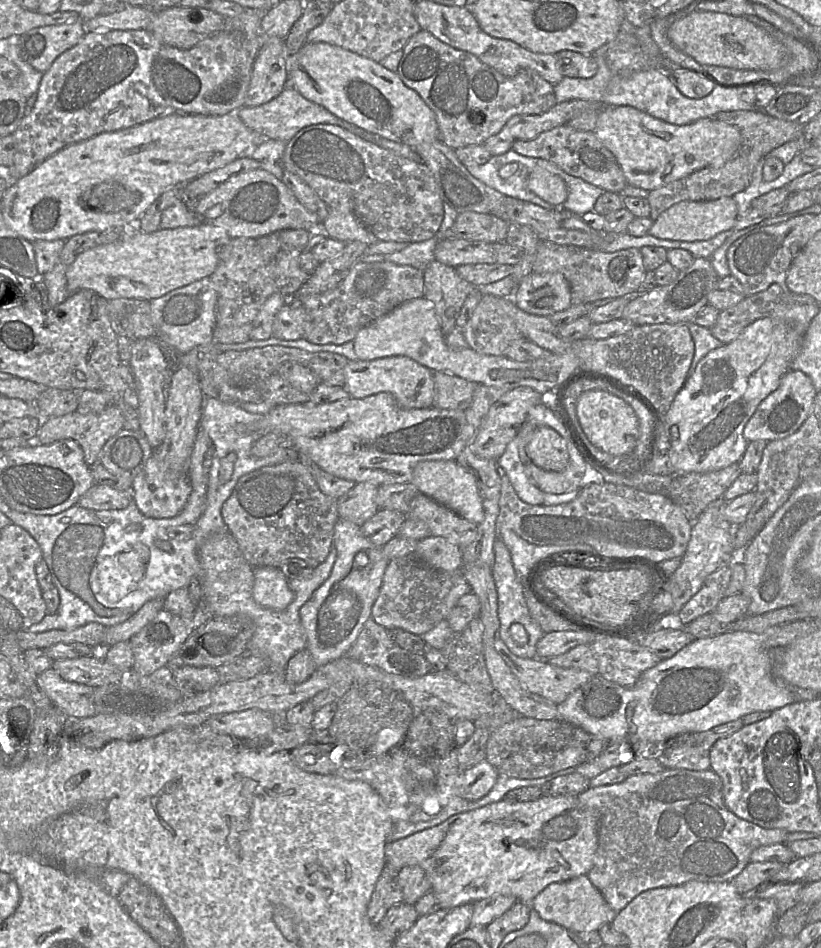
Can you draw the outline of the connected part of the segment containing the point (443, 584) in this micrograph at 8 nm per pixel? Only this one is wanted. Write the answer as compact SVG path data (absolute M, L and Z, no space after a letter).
M414 555L395 558L385 570L371 617L388 630L400 628L421 636L445 620L457 601L469 592L471 587L461 569L454 572L436 570Z

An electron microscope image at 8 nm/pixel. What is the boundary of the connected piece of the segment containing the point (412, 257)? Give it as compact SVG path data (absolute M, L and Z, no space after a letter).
M433 238L417 243L409 243L404 249L391 254L372 254L362 256L359 261L364 258L379 256L384 258L384 261L390 261L397 265L407 265L424 271L426 267L435 260L434 250L437 246L438 238Z

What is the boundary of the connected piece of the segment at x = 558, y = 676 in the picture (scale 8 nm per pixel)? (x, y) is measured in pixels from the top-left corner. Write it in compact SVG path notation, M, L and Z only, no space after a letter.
M499 637L494 648L527 690L555 704L563 702L593 676L586 670L553 665L548 659L518 657Z

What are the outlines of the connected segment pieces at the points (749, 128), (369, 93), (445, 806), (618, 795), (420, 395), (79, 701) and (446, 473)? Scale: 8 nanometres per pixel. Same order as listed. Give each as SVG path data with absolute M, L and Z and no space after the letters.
M764 110L719 112L714 117L739 129L740 148L735 157L721 167L708 166L692 174L654 189L648 194L650 219L654 222L673 205L682 201L712 201L722 197L732 197L744 191L751 183L752 174L765 156L775 148L796 139L803 134L804 125L783 121L767 115Z
M324 42L303 45L295 55L290 56L290 85L303 97L324 107L335 116L386 139L407 144L412 148L439 139L434 112L416 91L402 82L397 72L339 46Z
M457 748L442 758L419 759L405 749L392 749L378 756L351 754L333 775L347 780L361 780L368 783L381 797L391 818L392 826L389 842L439 825L449 817L483 807L504 799L505 794L519 787L542 786L558 776L570 774L575 767L550 774L548 778L512 778L499 774L493 788L478 800L467 800L460 795L461 770L457 760Z
M666 768L658 773L631 775L619 783L588 787L578 795L578 799L582 804L599 813L598 846L594 854L593 865L587 876L615 912L622 910L638 894L649 889L678 886L692 880L703 882L731 881L750 862L750 855L755 849L764 845L784 843L789 834L788 831L780 828L763 828L730 811L724 802L722 781L711 769L694 771Z
M405 356L385 357L372 361L349 361L344 368L344 374L344 388L356 399L388 393L406 409L431 407L434 401L434 372Z
M53 668L39 674L36 682L53 705L68 717L96 715L92 686L64 680Z
M456 460L419 462L413 470L411 482L421 493L445 505L463 518L476 524L482 522L484 510L476 477Z

